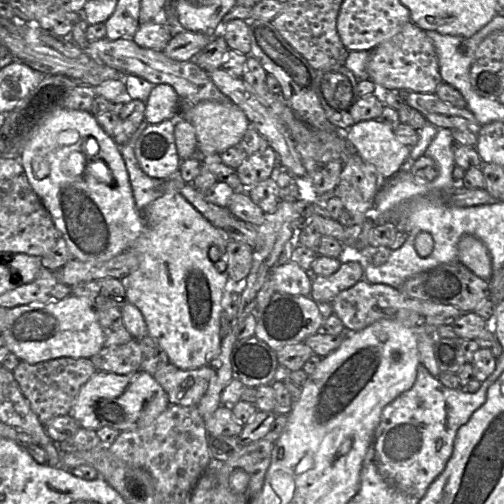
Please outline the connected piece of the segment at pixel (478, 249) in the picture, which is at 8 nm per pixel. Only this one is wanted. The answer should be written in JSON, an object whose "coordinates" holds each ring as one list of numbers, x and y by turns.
{"coordinates":[[463,235,458,242,458,260,485,281,492,277,492,261,485,244,473,235]]}

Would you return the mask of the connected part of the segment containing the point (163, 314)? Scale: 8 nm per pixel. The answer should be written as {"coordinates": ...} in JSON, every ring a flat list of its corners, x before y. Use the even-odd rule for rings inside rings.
{"coordinates":[[177,173,172,178,168,179,164,183,164,193,162,196,155,199,147,207,146,211,142,212,145,221,145,229,142,234,135,240,135,242,128,248,134,249,138,255,138,265,134,271,127,276,121,278,121,282,125,287,126,301,136,306,142,313,147,326,147,336,151,336,166,352,169,362,176,367,184,370,196,369,202,366,210,365,212,360,217,357,220,351,221,345,221,332,219,330,219,320,223,312,222,298,226,290,230,290,231,287,235,287,235,283,232,282,227,273,227,264,225,257,225,249,228,238,225,234,210,221,208,221,201,213,199,213,194,206,182,195,181,188,185,182]]}

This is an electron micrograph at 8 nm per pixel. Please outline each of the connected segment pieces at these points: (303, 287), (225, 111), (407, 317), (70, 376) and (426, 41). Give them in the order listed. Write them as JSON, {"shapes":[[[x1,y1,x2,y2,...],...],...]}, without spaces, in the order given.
{"shapes":[[[294,262,275,265,269,276,277,292,310,296,312,275]],[[200,102,189,110,189,121,195,128,198,150,202,153,222,154,228,148,237,146,250,127,246,114,232,102]],[[364,277,352,287,341,291,328,306,342,321,344,327,352,331,362,330,383,319,394,320,409,327,452,325,454,320,465,313,451,305,410,298,390,285,372,284]],[[62,357,36,364,20,361,11,372,28,399,32,411,42,424,46,424,54,417,70,415,79,389,96,371,90,358]],[[412,22,404,24,397,34,370,51,367,73,368,79,376,84,379,91,412,90,420,93,435,93,438,85,443,82,440,75,437,52,432,40,426,34,426,31,420,29]]]}

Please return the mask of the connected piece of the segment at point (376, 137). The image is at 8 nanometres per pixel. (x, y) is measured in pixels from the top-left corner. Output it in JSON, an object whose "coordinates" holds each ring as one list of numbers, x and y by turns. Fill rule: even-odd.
{"coordinates":[[377,119,355,123,346,130,344,137,382,179,393,177,410,162,411,148]]}

